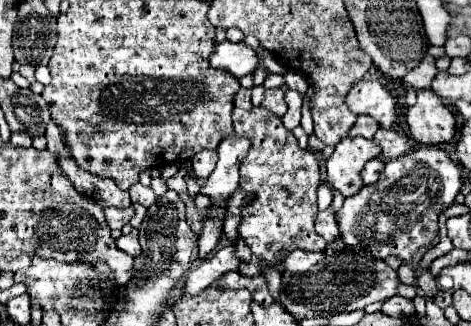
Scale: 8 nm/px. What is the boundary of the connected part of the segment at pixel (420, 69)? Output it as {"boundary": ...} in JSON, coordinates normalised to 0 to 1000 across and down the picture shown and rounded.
{"boundary":[[[904,169],[883,212],[875,212],[866,230],[854,236],[854,255],[875,273],[909,273],[917,242],[926,236],[926,224],[930,224],[930,212],[921,199],[921,175]]]}

